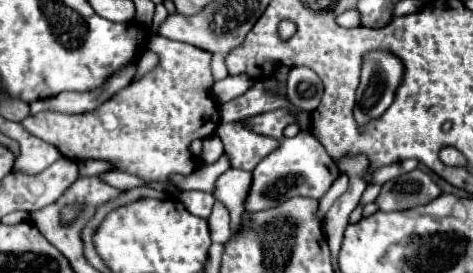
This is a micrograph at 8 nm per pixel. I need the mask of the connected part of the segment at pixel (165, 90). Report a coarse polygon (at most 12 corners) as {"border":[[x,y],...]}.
{"border":[[158,34],[158,66],[84,114],[22,126],[74,162],[180,190],[220,124],[210,54]]}

